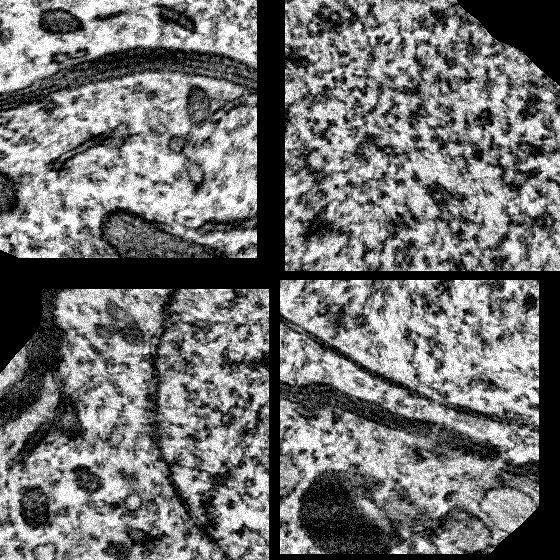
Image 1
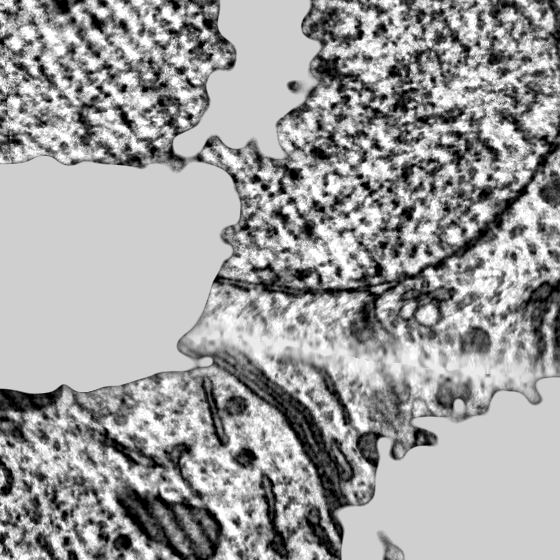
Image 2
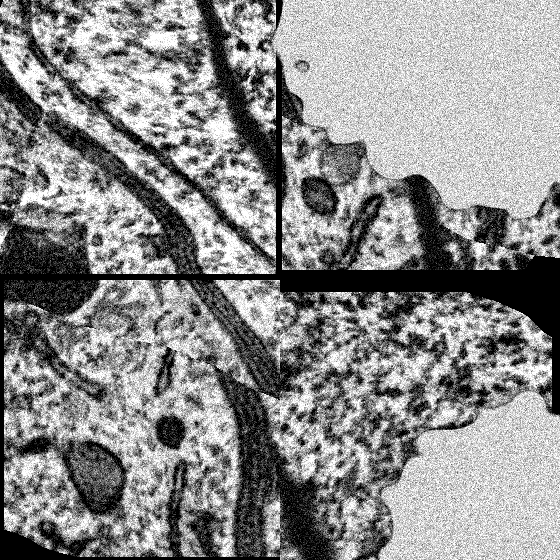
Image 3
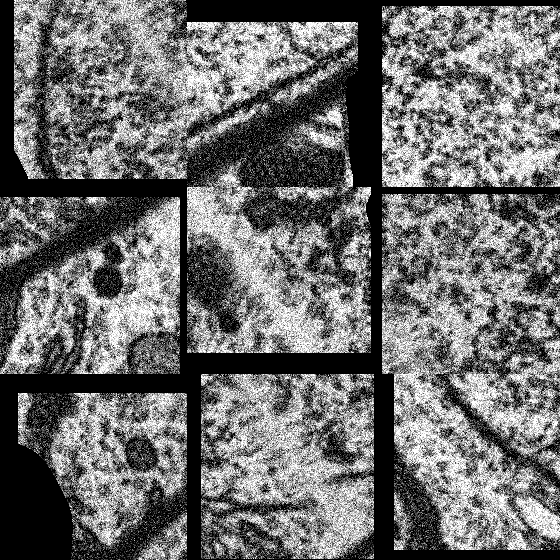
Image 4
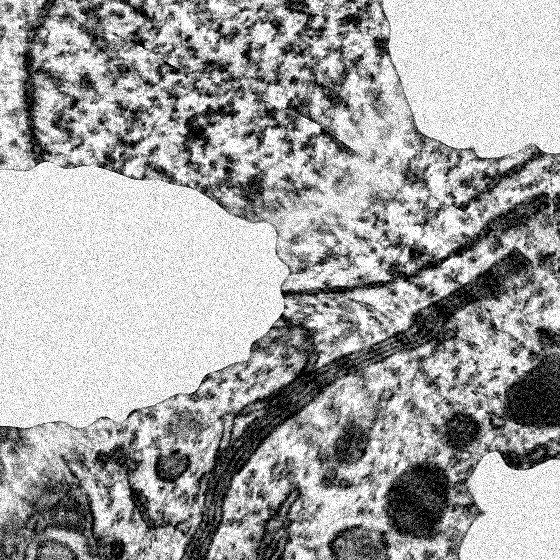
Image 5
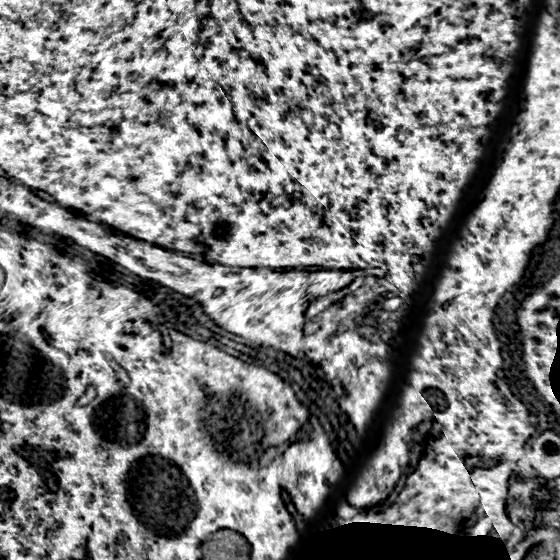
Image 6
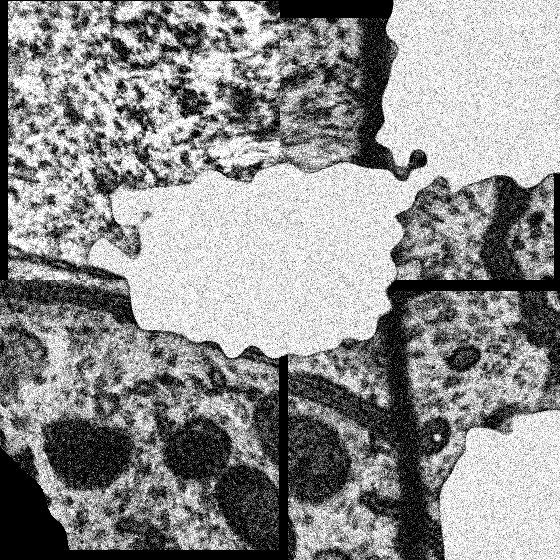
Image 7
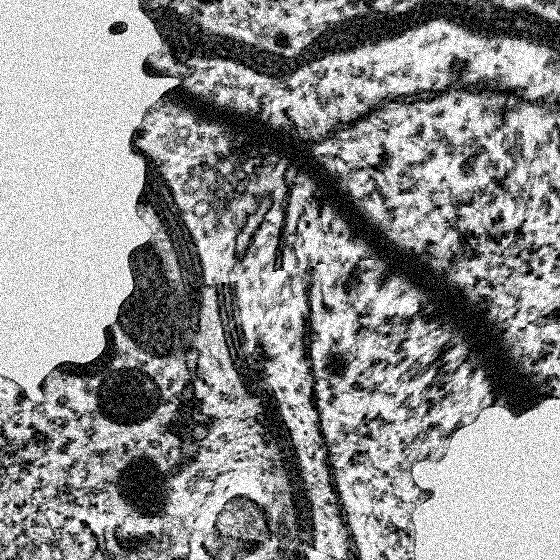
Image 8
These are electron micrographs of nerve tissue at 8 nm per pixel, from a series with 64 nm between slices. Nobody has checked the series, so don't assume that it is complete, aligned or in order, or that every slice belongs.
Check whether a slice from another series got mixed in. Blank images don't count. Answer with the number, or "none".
none

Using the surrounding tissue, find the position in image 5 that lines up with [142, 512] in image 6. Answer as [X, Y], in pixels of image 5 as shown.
[434, 516]

